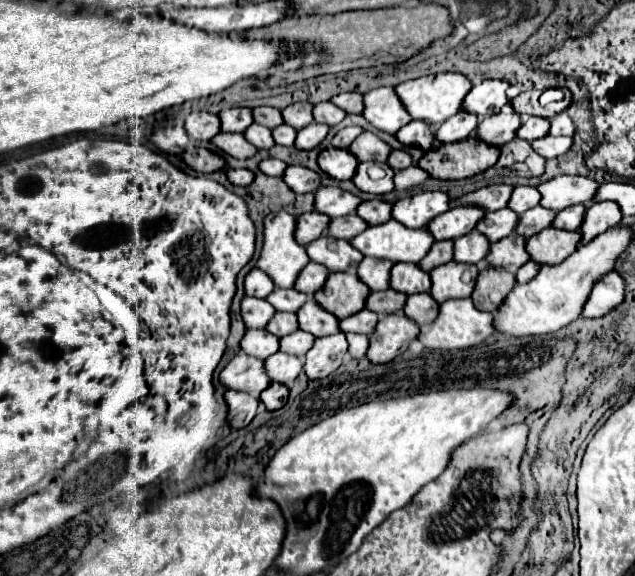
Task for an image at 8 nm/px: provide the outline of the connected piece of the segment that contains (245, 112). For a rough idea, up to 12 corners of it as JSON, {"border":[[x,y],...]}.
{"border":[[250,108],[222,110],[224,132],[244,132],[254,122]]}

